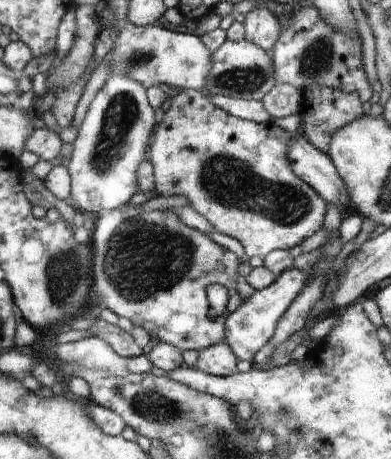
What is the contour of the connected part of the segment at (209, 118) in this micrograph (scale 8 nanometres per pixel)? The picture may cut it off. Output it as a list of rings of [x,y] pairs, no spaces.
[[[184,90],[177,95],[169,96],[170,109],[166,113],[161,113],[160,121],[157,126],[157,133],[154,135],[154,142],[150,147],[148,157],[153,168],[155,178],[155,189],[157,195],[171,196],[183,195],[188,199],[190,207],[200,213],[213,227],[216,232],[226,234],[237,239],[244,246],[245,255],[253,257],[260,255],[264,257],[275,250],[290,250],[297,245],[305,242],[312,235],[317,234],[325,224],[325,216],[328,214],[328,205],[317,195],[309,184],[306,184],[292,169],[292,164],[288,159],[289,144],[286,139],[282,139],[283,129],[276,127],[272,121],[267,123],[255,123],[249,120],[239,119],[237,116],[229,115],[228,112],[218,108],[205,92],[195,90]]]

